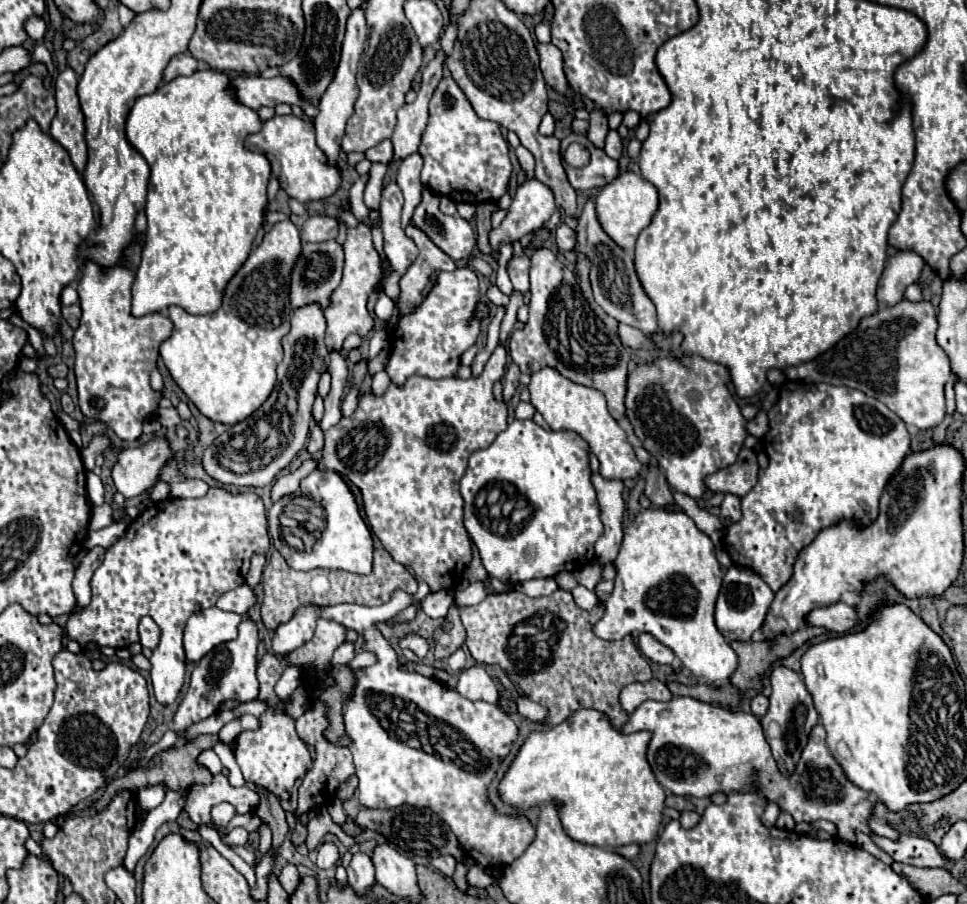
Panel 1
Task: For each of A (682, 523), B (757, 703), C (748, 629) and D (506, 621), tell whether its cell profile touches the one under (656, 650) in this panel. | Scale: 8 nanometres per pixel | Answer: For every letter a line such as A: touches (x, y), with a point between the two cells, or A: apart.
A: touches (659, 641)
B: apart
C: apart
D: touches (640, 651)

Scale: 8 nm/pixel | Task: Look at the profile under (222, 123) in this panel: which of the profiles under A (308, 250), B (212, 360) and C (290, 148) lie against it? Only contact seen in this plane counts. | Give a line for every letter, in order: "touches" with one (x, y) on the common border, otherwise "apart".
A: apart
B: touches (221, 296)
C: touches (258, 152)

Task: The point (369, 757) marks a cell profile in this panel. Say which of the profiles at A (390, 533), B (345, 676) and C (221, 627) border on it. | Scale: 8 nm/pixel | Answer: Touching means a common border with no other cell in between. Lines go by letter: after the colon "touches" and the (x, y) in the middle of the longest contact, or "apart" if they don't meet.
A: touches (426, 583)
B: touches (349, 700)
C: apart

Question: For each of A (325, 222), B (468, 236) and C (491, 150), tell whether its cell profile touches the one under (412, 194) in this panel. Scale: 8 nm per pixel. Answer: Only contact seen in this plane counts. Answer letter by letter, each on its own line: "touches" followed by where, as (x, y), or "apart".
A: apart
B: touches (416, 205)
C: touches (421, 168)

